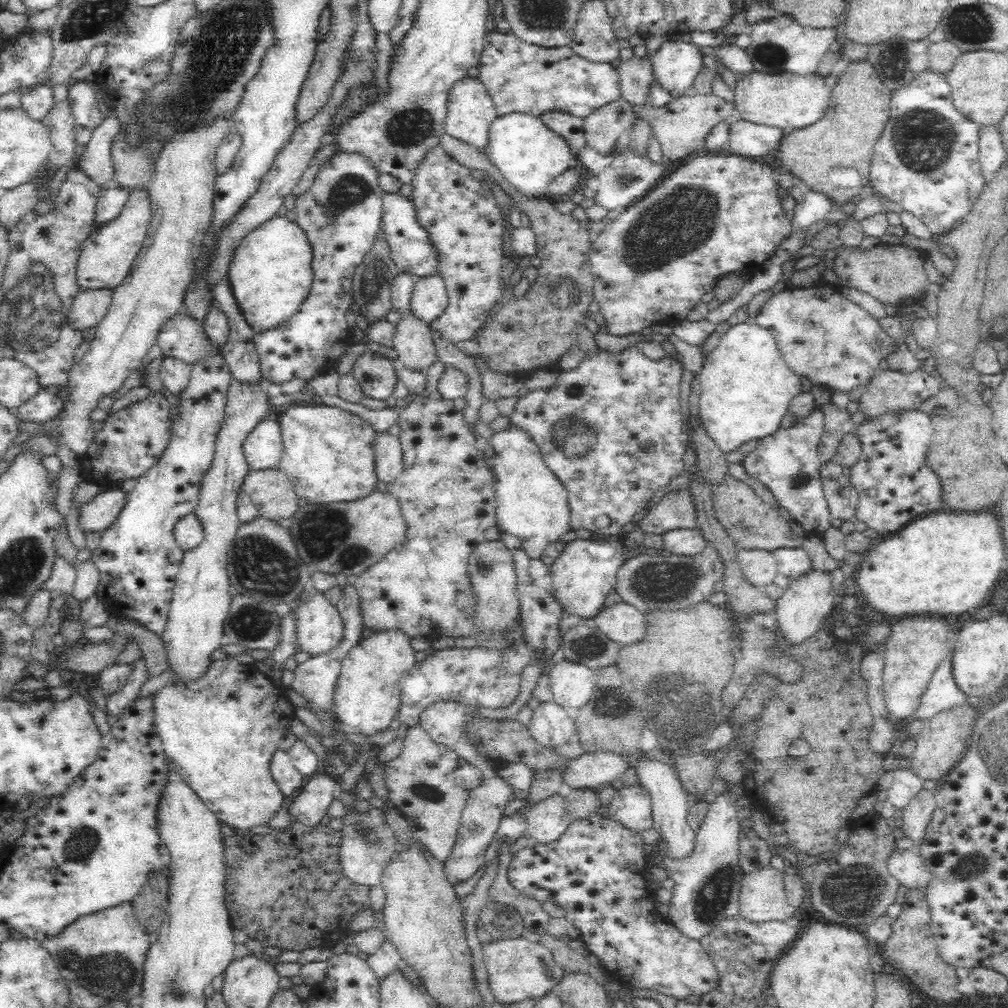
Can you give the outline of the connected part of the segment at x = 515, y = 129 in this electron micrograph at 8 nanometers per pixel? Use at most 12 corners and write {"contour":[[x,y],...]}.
{"contour":[[539,117],[492,122],[482,152],[512,187],[547,197],[573,158]]}

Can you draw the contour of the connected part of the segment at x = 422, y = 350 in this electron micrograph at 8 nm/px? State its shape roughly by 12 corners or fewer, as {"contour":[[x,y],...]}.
{"contour":[[413,313],[395,326],[398,364],[426,372],[438,360],[428,324]]}

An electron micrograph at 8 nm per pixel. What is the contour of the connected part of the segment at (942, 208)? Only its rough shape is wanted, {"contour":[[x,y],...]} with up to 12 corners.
{"contour":[[927,69],[893,92],[869,180],[935,236],[987,183],[980,126]]}

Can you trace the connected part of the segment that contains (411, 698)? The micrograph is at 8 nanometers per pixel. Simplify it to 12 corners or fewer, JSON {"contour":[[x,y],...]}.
{"contour":[[446,648],[400,680],[397,720],[427,706],[500,708],[519,696],[532,649]]}

